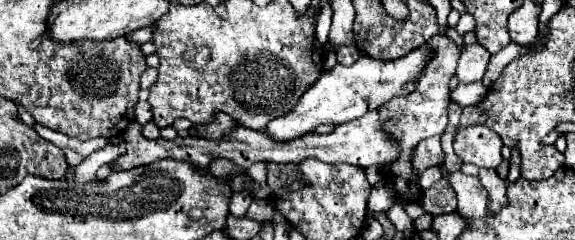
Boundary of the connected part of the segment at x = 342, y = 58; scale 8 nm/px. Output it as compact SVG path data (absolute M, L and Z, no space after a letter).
M350 45L350 47L338 47L336 49L336 57L338 57L338 63L352 65L360 57L360 53L358 53L356 45Z

